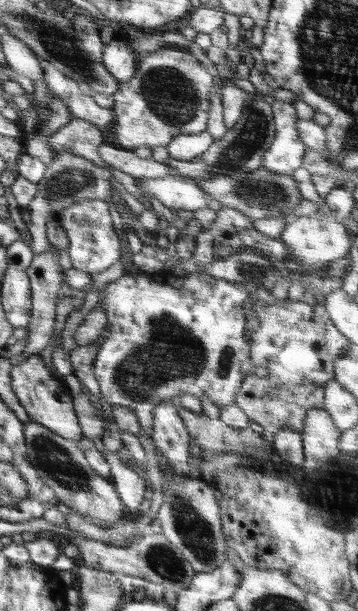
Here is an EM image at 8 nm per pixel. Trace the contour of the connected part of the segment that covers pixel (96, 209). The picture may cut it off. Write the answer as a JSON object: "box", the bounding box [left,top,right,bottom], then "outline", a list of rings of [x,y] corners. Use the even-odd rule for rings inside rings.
{"box":[55,199,123,275],"outline":[[[100,199],[78,201],[70,207],[62,209],[55,219],[66,230],[70,244],[63,254],[68,266],[74,270],[82,270],[90,275],[94,272],[102,272],[118,263],[123,256],[120,250],[121,239],[114,231],[106,201]]]}

